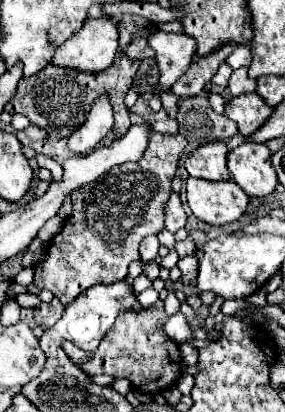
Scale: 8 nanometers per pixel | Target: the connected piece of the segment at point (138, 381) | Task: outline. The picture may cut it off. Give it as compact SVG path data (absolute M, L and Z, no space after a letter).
M148 307L140 313L120 313L112 329L104 335L96 353L86 353L78 349L74 343L64 341L62 349L78 365L86 375L110 375L110 377L126 377L138 391L142 393L162 393L168 387L176 385L182 377L182 357L178 345L164 333L164 323L168 315L164 309Z

